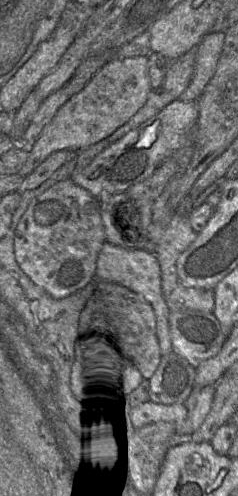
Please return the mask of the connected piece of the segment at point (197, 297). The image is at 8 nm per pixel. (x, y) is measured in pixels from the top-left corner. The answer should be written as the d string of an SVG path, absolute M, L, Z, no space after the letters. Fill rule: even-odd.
M178 284L166 298L170 312L181 309L213 312L215 305L214 291L202 288L190 288Z

